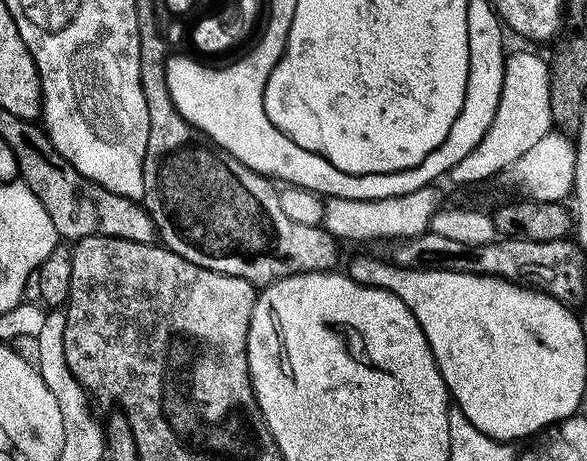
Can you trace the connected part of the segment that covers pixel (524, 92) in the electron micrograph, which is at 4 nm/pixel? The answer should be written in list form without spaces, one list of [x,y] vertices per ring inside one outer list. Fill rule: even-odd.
[[[516,49],[507,54],[504,59],[504,74],[502,75],[502,91],[498,99],[498,107],[494,111],[494,119],[482,135],[478,147],[466,155],[453,169],[446,174],[447,180],[456,185],[476,185],[479,181],[488,181],[495,173],[511,170],[512,165],[538,139],[553,132],[554,126],[550,115],[550,75],[549,62],[544,61],[536,53],[528,49]]]

